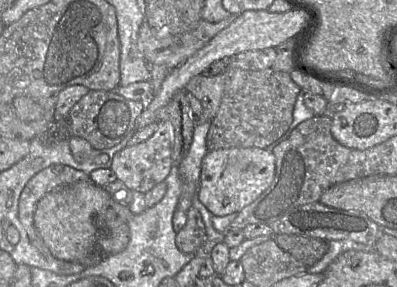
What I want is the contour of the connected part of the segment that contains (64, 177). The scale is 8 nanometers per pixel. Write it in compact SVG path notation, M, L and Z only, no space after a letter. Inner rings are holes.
M54 164L34 175L23 188L18 201L18 219L28 238L45 257L54 257L34 226L37 203L52 190L79 181L88 180L89 175L67 165Z

